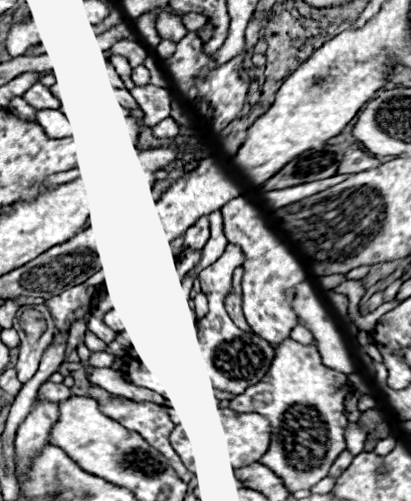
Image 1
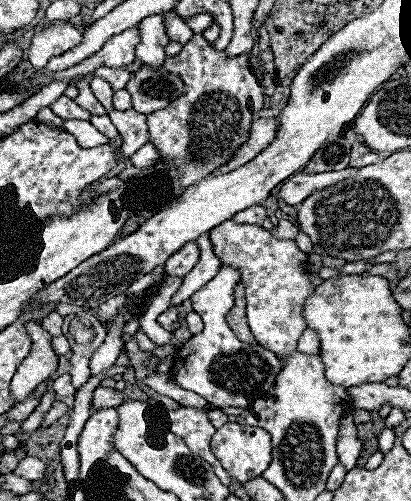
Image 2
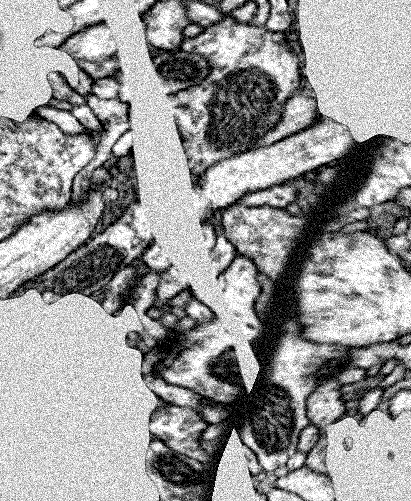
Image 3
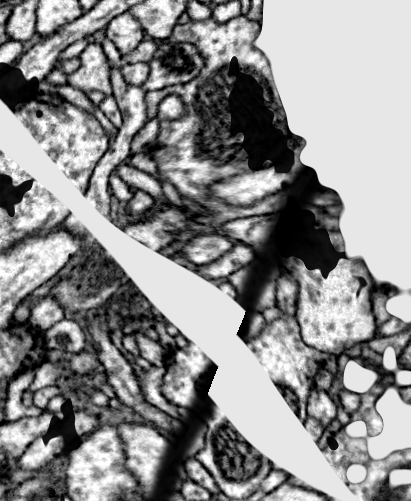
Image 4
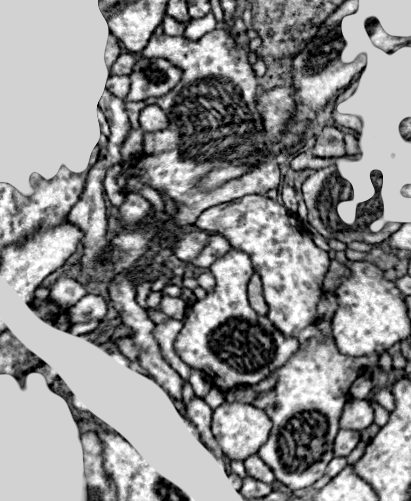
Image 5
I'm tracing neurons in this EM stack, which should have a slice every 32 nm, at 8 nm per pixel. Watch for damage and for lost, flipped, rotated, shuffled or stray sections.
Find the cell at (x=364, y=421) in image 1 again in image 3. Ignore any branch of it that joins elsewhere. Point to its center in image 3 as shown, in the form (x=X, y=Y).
(x=353, y=393)

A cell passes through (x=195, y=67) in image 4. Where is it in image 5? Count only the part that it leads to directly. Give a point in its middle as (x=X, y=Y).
(x=153, y=78)

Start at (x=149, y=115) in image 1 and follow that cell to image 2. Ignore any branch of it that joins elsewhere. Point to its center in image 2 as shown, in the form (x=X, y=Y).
(x=132, y=126)

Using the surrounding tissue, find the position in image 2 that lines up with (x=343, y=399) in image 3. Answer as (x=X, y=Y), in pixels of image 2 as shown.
(x=361, y=437)

